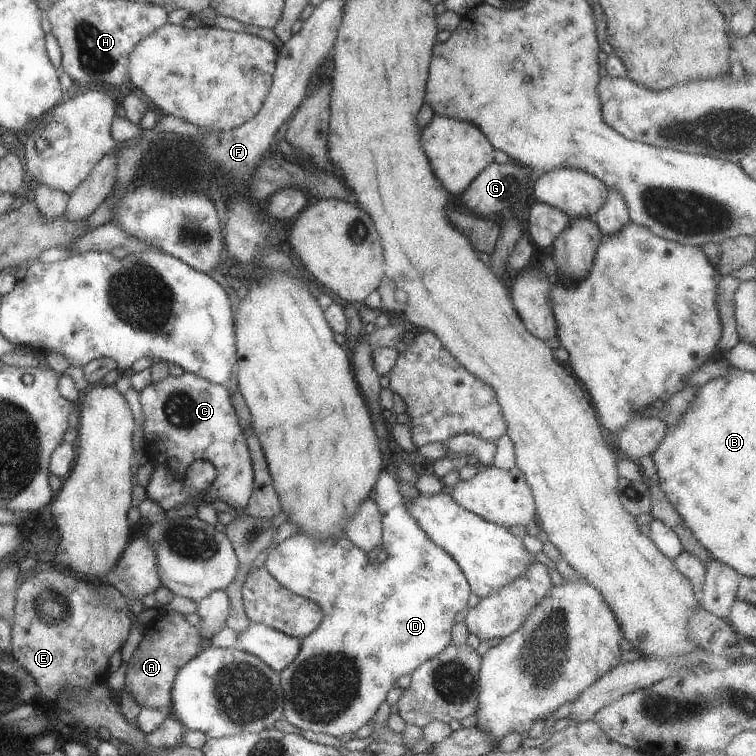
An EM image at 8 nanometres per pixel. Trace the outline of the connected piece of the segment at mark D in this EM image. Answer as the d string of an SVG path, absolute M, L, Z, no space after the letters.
M383 470L373 486L373 494L369 494L369 497L375 496L375 500L379 500L383 538L389 544L387 552L393 552L387 554L383 562L369 560L367 552L353 546L344 537L315 540L301 532L271 549L263 562L263 568L282 588L311 600L321 610L317 628L301 639L297 656L278 673L283 696L282 719L298 729L320 732L336 739L355 733L385 701L397 678L409 675L419 664L450 644L454 616L467 607L470 589L465 576L451 556L425 536L421 526L405 508L397 488L393 474Z

